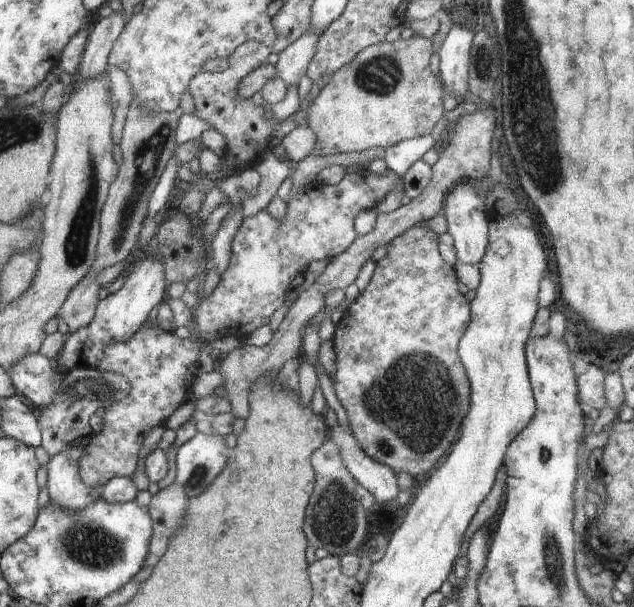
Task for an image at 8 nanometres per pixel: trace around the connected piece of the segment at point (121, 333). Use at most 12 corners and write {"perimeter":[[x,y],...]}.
{"perimeter":[[134,258],[122,288],[67,335],[67,372],[97,367],[167,299],[163,260]]}

